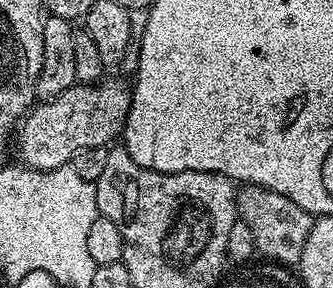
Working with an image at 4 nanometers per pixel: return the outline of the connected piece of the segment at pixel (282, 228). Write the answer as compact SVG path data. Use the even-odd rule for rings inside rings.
M243 185L237 191L236 197L238 200L238 218L244 224L248 224L248 228L252 228L252 240L254 241L255 251L259 255L263 254L266 257L263 259L273 260L278 264L297 264L302 258L304 242L308 240L308 232L314 223L312 215L304 212L304 208L292 204L292 200L288 200L288 196L280 196L263 186Z

